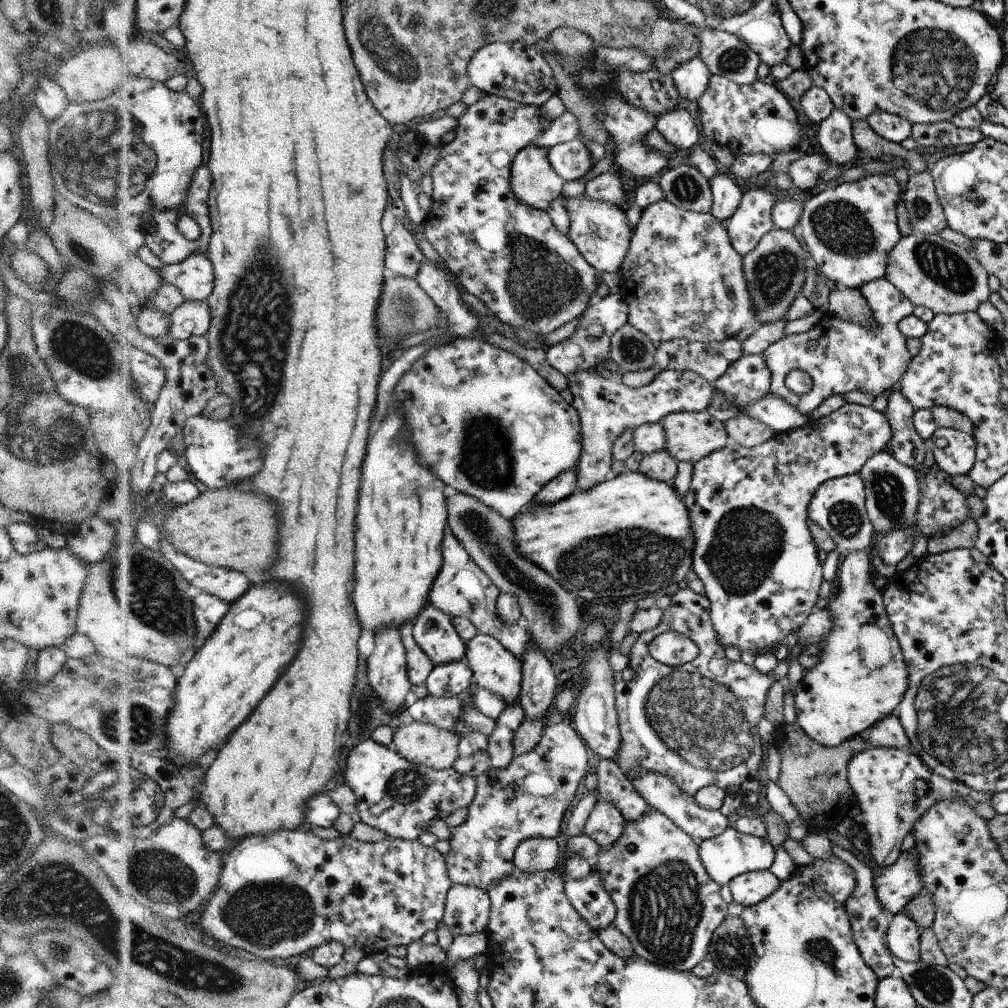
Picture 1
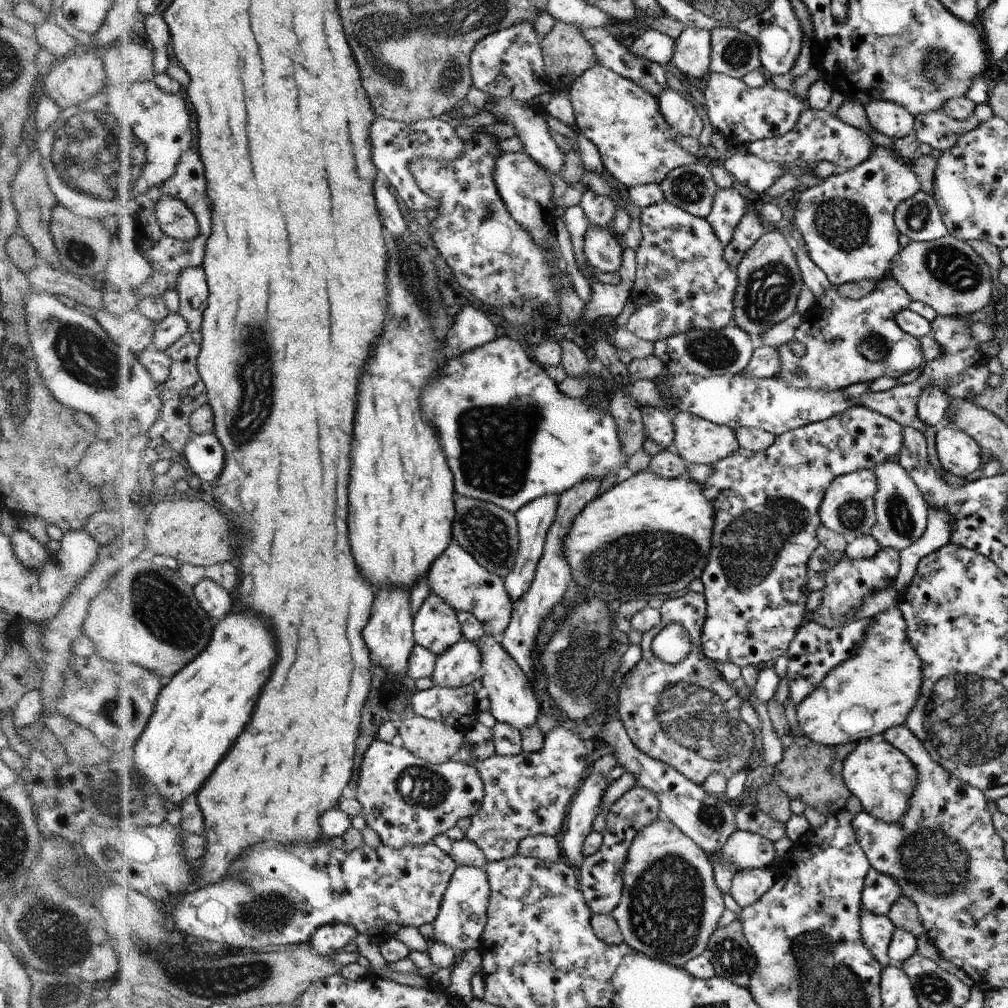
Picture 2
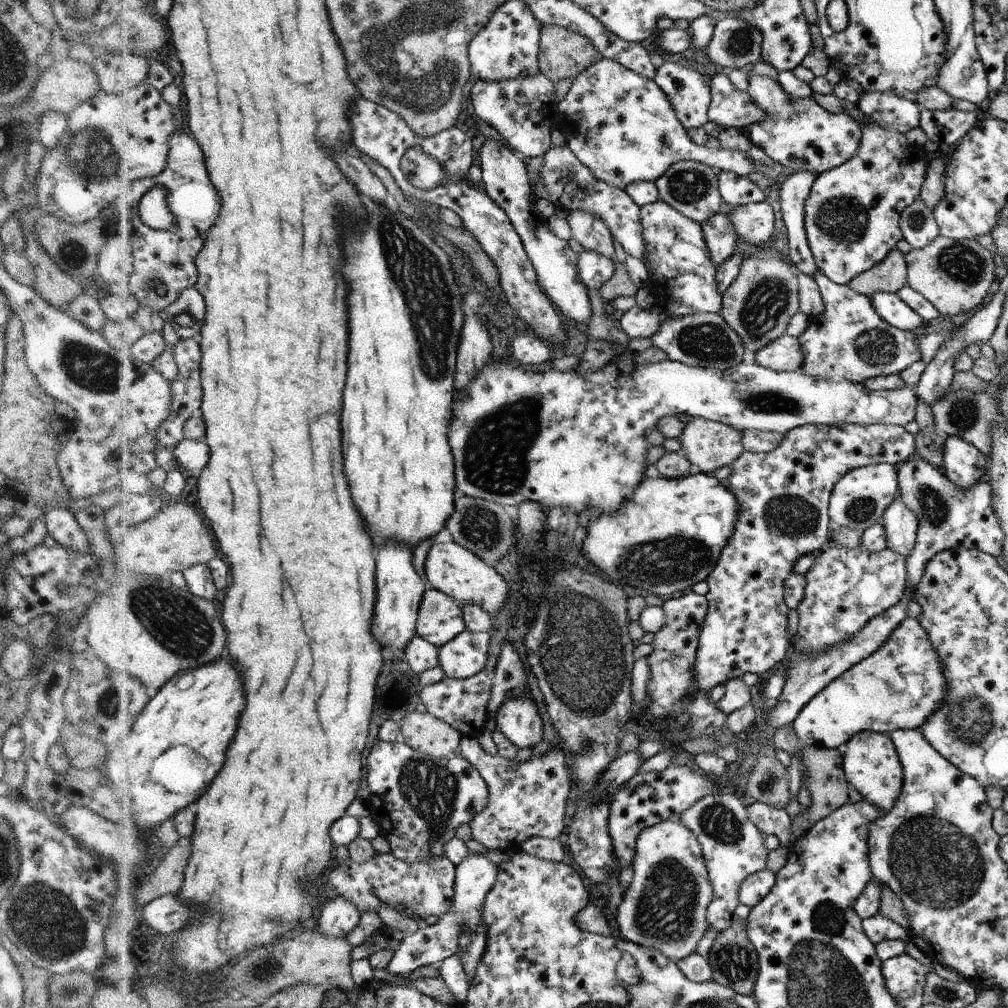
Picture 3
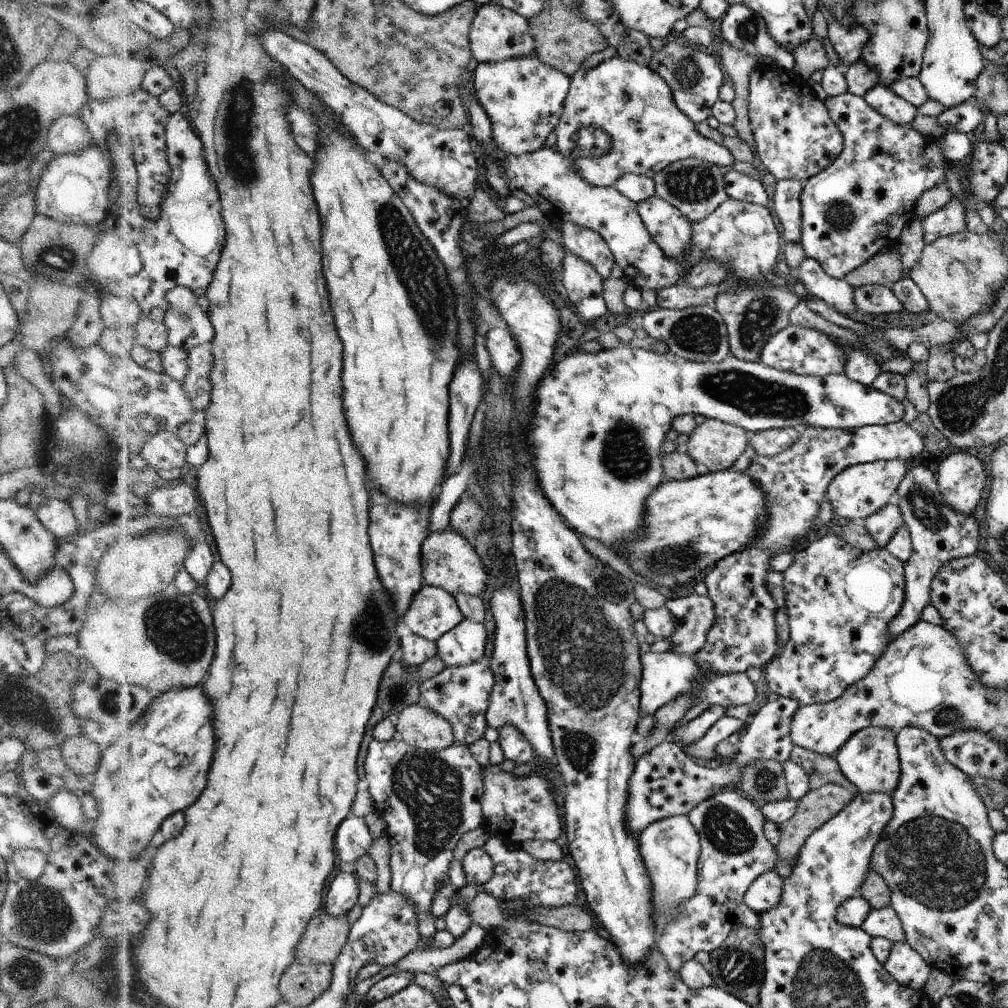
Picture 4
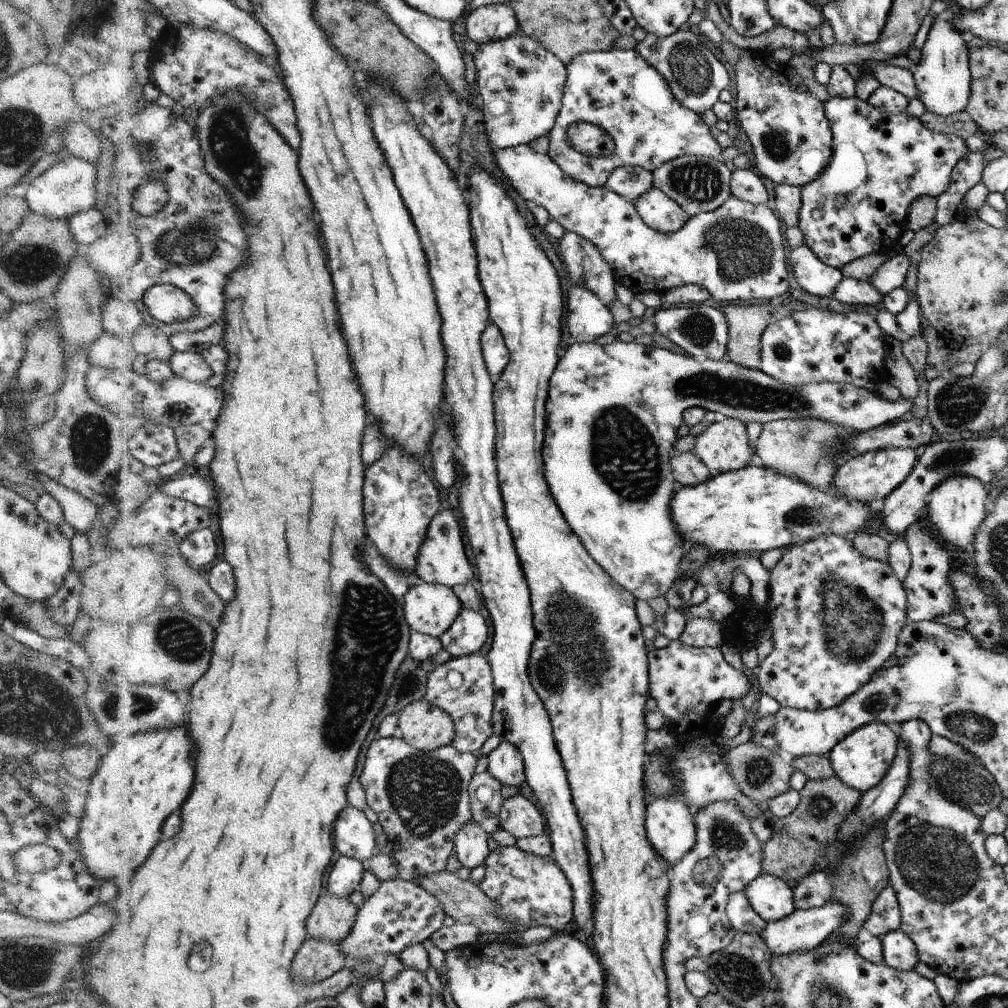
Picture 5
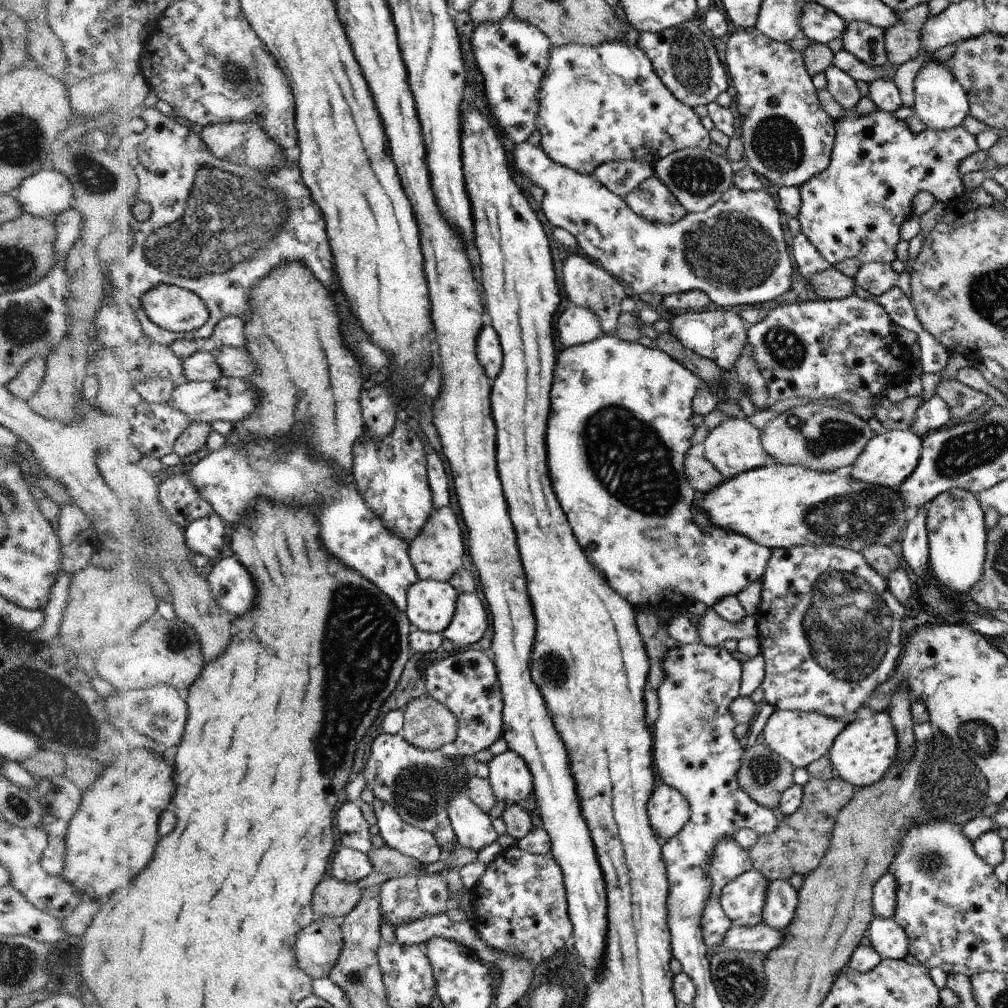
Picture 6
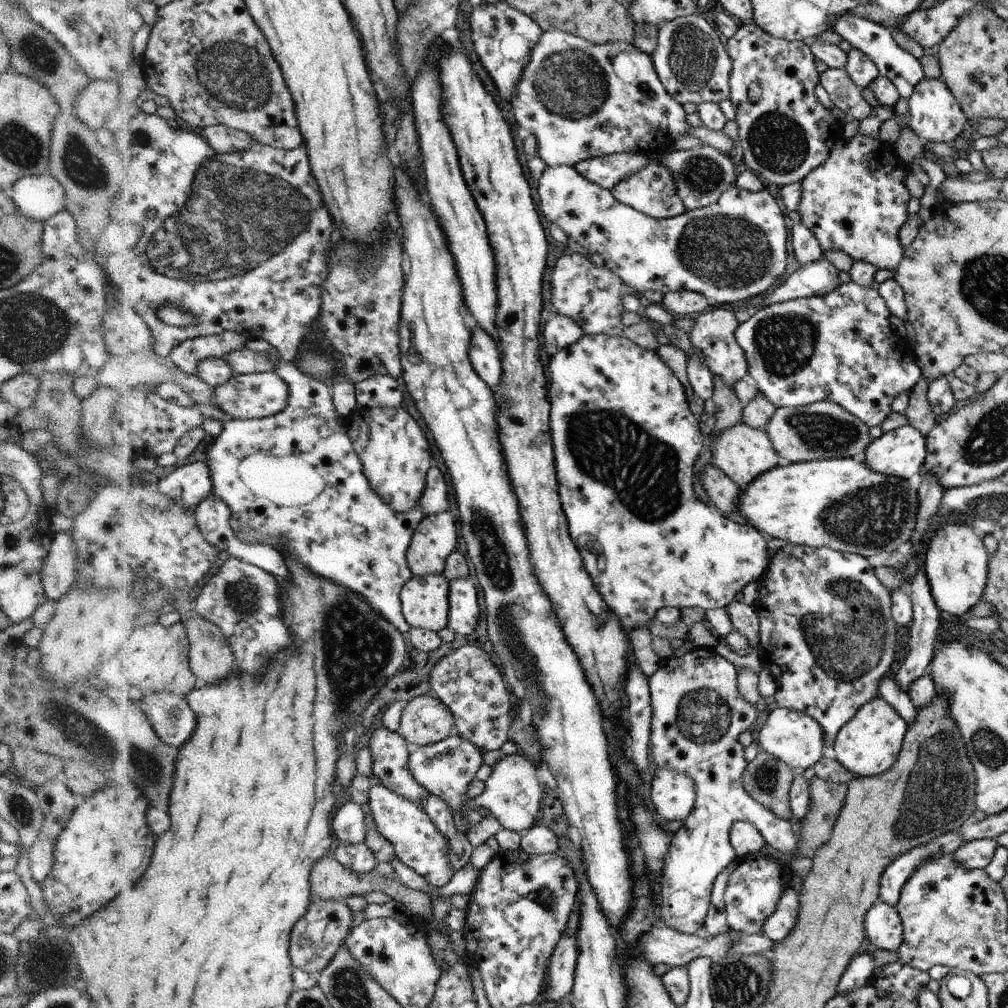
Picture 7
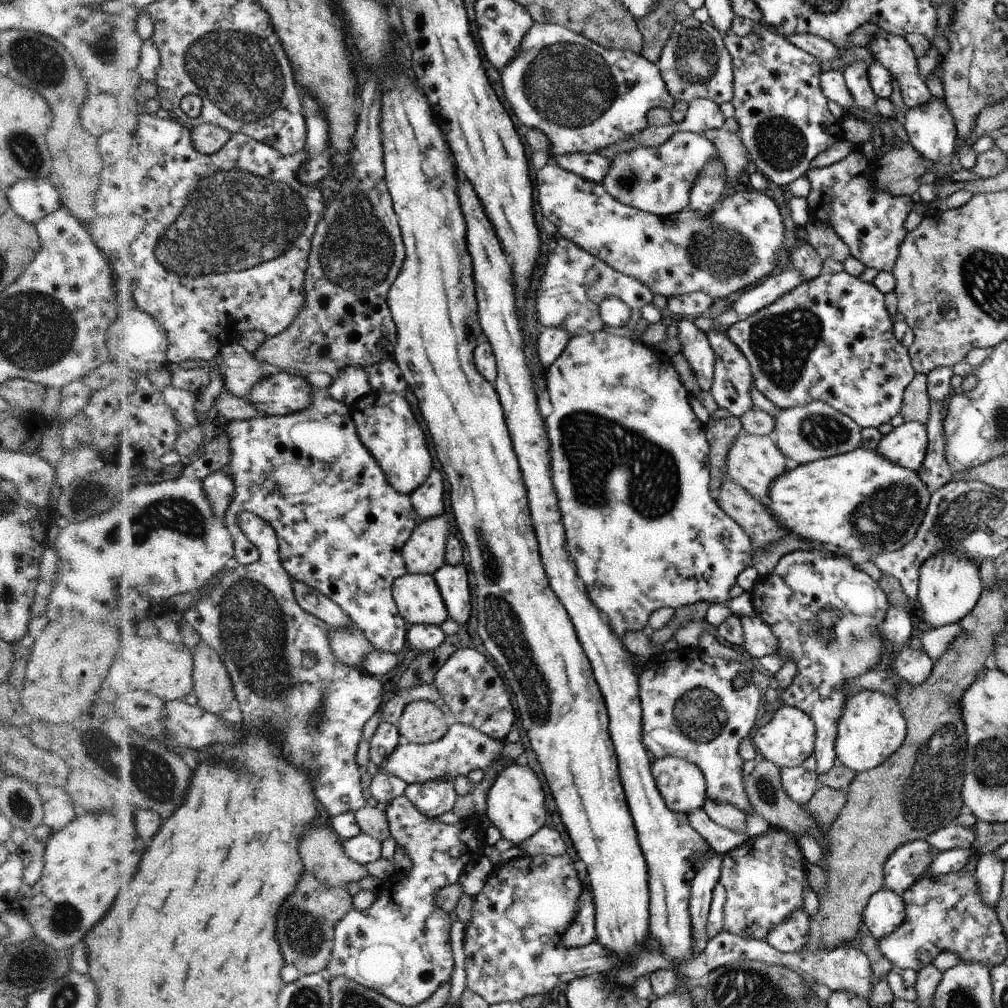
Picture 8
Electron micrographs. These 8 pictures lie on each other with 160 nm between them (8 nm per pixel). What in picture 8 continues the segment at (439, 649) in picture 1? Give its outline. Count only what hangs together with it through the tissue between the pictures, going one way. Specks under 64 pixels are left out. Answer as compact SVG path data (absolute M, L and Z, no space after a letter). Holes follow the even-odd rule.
M406 573L394 582L399 613L411 625L441 625L449 618L433 575Z

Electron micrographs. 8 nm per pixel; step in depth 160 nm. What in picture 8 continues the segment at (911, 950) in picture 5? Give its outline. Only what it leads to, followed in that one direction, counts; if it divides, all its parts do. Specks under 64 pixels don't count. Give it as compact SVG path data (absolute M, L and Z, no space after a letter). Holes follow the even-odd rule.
M890 889L880 890L868 901L864 924L876 940L895 932L906 917L906 903L901 895Z

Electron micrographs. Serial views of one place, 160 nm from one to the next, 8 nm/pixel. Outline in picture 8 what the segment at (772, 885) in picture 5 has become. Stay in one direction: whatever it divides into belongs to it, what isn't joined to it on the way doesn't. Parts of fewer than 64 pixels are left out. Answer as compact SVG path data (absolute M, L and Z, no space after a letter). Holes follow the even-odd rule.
M800 907L792 911L779 925L773 926L766 936L766 940L783 953L800 952L807 941L810 929L810 916Z

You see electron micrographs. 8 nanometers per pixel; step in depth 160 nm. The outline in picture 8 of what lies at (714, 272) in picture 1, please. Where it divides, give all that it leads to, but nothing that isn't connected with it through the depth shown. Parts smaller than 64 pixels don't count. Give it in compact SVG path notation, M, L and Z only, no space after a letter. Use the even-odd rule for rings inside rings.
M678 131L663 145L647 148L639 146L637 150L620 154L612 160L613 166L607 176L603 178L601 184L608 190L608 193L612 194L621 203L650 214L668 217L688 208L689 192L697 172L704 166L706 161L714 157L718 157L715 146L703 135L692 131Z

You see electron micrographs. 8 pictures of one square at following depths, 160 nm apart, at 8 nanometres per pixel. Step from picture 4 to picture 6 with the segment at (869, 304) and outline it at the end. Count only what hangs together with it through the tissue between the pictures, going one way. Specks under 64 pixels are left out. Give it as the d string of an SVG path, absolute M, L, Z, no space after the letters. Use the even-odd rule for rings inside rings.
M833 266L815 275L808 283L814 288L817 296L824 299L843 299L852 296L857 285L855 279L842 274Z

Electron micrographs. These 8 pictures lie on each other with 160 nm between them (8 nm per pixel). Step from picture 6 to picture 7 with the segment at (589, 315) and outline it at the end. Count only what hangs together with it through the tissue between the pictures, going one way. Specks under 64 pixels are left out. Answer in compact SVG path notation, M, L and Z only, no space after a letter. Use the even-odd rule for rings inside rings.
M568 315L554 316L544 329L546 352L551 356L567 346L574 345L584 336L588 336L588 334L585 334L584 328L576 319L570 318Z

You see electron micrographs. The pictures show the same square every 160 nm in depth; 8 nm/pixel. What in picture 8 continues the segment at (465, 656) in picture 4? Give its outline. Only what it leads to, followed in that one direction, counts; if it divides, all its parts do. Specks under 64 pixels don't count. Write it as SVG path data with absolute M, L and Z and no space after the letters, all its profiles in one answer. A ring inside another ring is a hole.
M462 565L443 566L433 574L450 619L460 626L470 618L470 584Z

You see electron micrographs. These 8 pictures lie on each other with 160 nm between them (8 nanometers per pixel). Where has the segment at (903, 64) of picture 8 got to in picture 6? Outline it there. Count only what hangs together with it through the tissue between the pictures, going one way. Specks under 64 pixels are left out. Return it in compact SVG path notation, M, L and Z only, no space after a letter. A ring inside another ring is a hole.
M810 1L804 3L799 16L800 32L812 43L829 43L832 39L841 38L847 29L847 23L835 11Z

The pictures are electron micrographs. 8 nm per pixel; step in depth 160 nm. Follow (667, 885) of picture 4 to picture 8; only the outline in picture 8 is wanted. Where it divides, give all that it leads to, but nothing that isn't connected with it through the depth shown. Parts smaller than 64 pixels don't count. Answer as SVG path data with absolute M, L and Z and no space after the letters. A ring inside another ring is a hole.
M662 757L652 764L652 774L664 802L676 813L688 815L708 799L706 779L696 763L678 757Z

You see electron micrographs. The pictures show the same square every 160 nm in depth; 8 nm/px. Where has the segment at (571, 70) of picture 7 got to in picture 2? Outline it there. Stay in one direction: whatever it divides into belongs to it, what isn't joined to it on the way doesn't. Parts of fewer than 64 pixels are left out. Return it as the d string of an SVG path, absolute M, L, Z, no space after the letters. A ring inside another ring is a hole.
M594 65L574 81L569 90L569 99L574 109L575 125L596 145L606 174L622 182L628 189L648 183L660 184L671 170L697 161L696 156L686 152L674 141L676 132L660 114L659 99L604 65ZM736 153L725 160L724 167L740 184L750 188L756 194L767 191L782 174L782 163L765 161L750 153Z

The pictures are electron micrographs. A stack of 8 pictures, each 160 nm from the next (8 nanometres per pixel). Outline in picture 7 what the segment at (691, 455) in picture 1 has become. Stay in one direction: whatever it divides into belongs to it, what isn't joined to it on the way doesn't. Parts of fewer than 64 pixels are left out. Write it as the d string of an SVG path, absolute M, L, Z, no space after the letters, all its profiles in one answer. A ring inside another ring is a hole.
M742 421L721 430L719 433L714 433L709 438L708 447L712 456L710 463L720 468L739 487L742 486L742 489L754 481L756 477L766 473L767 470L774 469L781 463L767 431L748 426Z

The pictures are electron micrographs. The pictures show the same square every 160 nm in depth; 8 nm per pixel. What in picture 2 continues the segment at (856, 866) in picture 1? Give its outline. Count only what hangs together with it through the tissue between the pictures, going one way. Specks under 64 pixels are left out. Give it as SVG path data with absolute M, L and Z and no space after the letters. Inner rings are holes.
M862 909L860 920L863 943L871 950L872 956L883 967L894 964L889 957L891 938L896 929L892 919L888 915L877 915L868 909Z

